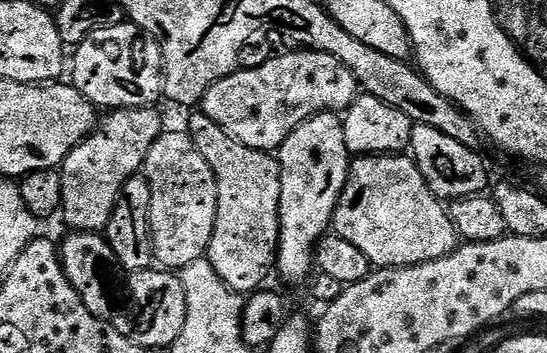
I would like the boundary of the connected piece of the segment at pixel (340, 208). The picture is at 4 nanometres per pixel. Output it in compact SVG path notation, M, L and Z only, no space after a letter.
M409 154L356 157L349 165L349 181L335 206L331 228L336 236L347 238L347 242L363 250L374 269L410 268L423 262L435 262L459 247L459 237L446 205L429 189Z

